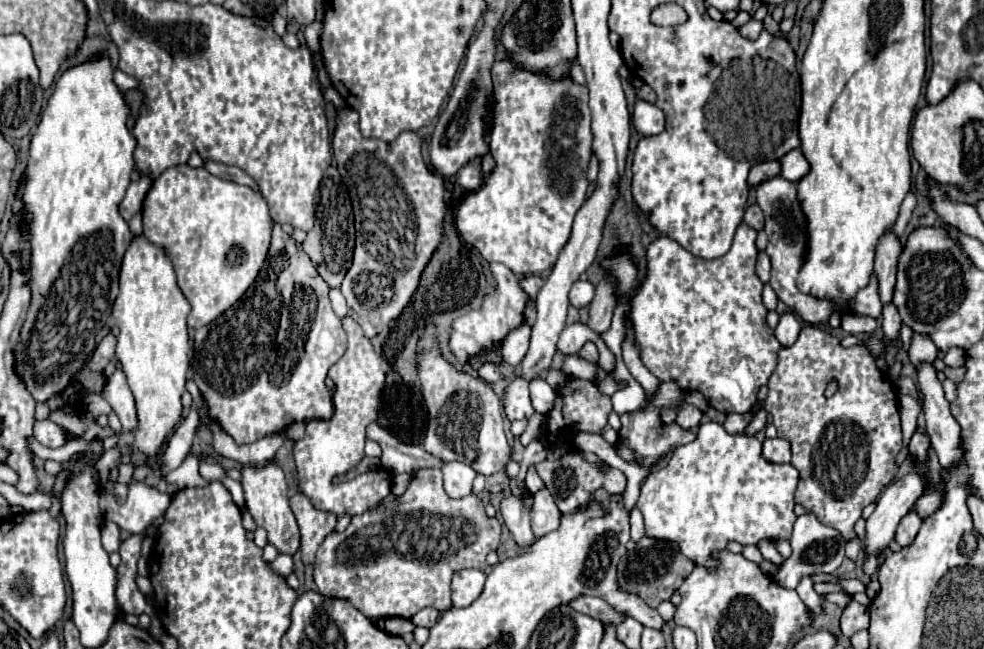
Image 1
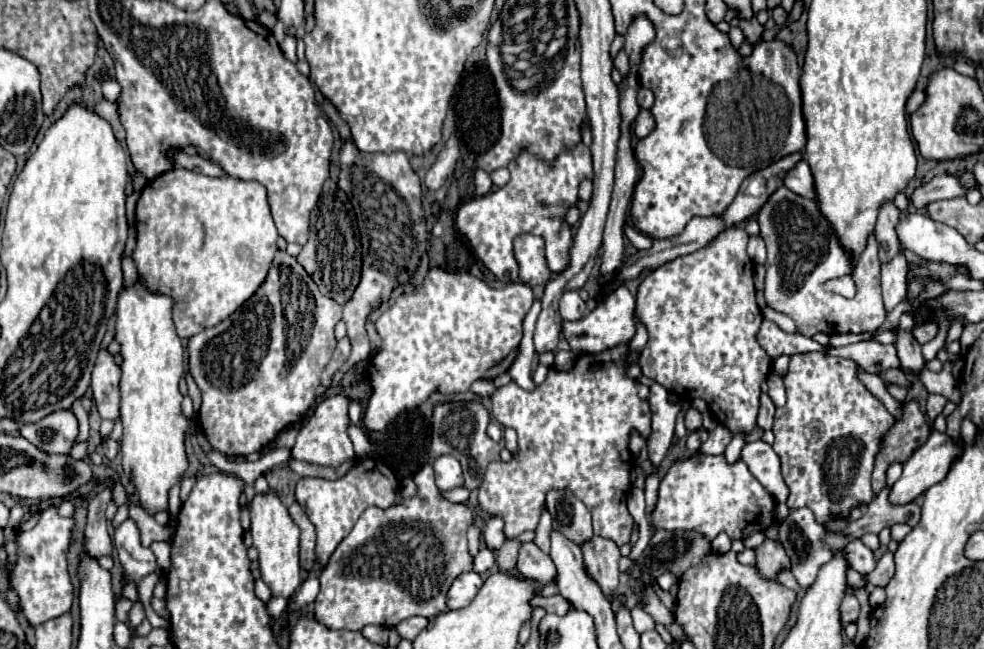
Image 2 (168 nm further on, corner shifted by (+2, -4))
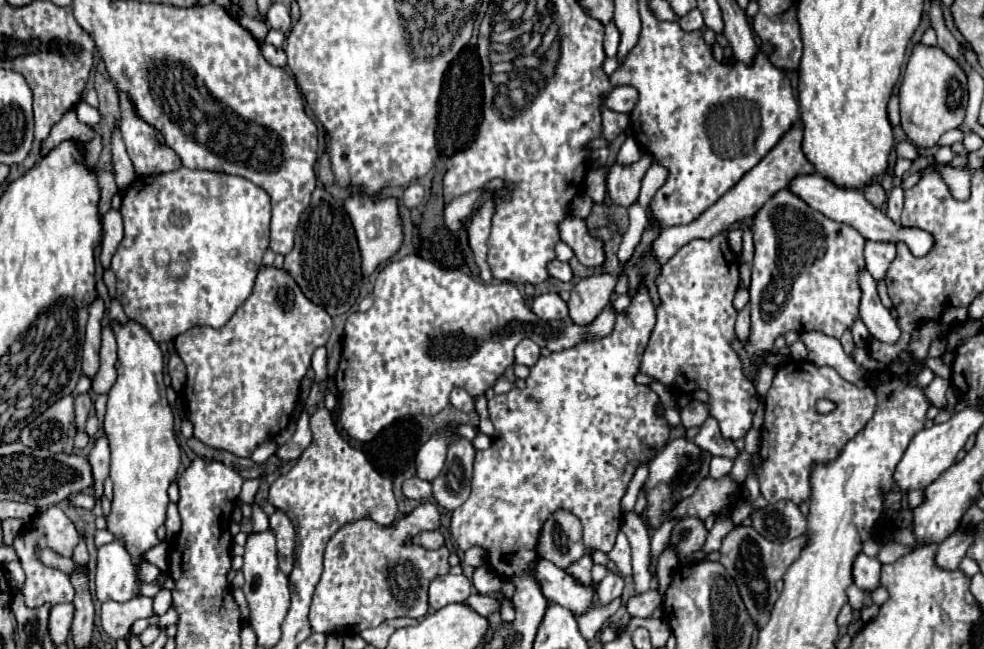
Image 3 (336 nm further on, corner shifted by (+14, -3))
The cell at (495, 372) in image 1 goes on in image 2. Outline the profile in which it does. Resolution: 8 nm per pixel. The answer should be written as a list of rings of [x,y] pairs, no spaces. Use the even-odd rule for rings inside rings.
[[[476,381],[472,387],[470,387],[470,391],[472,393],[476,393],[476,395],[480,395],[480,397],[490,397],[492,393],[494,393],[494,383],[493,381]]]

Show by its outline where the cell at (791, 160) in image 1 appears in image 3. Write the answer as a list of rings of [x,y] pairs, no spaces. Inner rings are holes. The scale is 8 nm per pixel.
[[[798,174],[794,176],[790,182],[788,182],[788,190],[794,192],[796,196],[800,196],[810,208],[822,212],[824,216],[836,220],[836,222],[844,222],[844,224],[850,224],[854,226],[866,240],[874,240],[874,242],[904,242],[908,246],[908,250],[914,254],[914,256],[926,256],[936,240],[930,232],[922,230],[922,228],[908,228],[908,226],[902,226],[902,224],[896,224],[894,220],[890,220],[886,216],[886,212],[878,210],[878,208],[872,208],[872,204],[868,204],[868,200],[864,198],[864,194],[860,190],[846,190],[846,188],[838,188],[836,184],[832,184],[830,180],[826,180],[824,176],[820,174]]]

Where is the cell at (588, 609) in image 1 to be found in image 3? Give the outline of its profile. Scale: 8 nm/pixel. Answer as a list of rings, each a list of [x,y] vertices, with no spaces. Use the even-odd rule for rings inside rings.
[[[472,594],[466,604],[472,606],[476,612],[480,612],[482,616],[490,616],[492,612],[498,612],[502,608],[504,598],[502,596],[488,596],[488,594]]]

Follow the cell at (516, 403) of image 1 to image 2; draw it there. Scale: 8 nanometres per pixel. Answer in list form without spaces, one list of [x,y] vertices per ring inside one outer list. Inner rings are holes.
[[[616,345],[598,355],[576,357],[572,369],[560,371],[548,367],[548,375],[540,387],[534,391],[522,391],[516,383],[508,383],[492,395],[492,415],[504,427],[512,427],[518,433],[518,453],[512,455],[508,463],[494,461],[488,465],[484,481],[478,489],[478,505],[490,517],[502,517],[506,539],[518,537],[524,531],[534,531],[542,511],[546,509],[546,493],[552,489],[570,489],[592,513],[594,535],[608,537],[618,547],[630,541],[634,519],[626,509],[626,497],[632,489],[630,471],[634,467],[634,457],[630,453],[628,441],[630,433],[638,431],[644,439],[652,433],[650,421],[652,411],[648,403],[648,387],[638,379],[626,375],[628,367],[636,363],[640,353],[632,357],[626,345]]]

